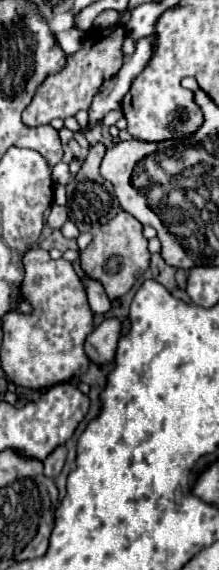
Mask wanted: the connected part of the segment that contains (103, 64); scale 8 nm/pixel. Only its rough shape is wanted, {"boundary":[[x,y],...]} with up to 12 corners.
{"boundary":[[125,27],[89,31],[23,111],[27,127],[87,111],[121,69]]}

